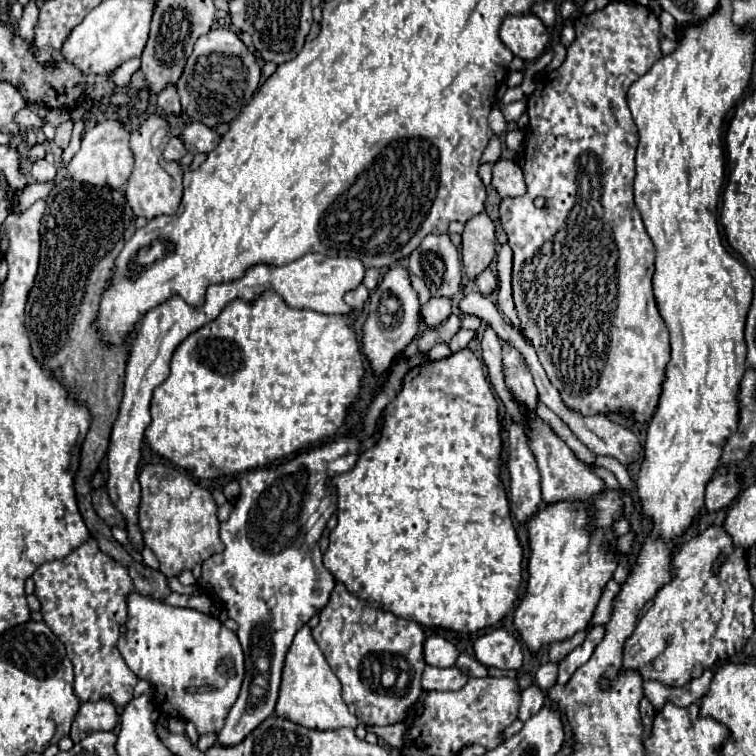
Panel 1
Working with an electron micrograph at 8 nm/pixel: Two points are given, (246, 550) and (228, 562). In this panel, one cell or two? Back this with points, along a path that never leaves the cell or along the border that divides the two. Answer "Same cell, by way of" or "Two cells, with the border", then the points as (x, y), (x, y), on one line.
Same cell, by way of (239, 559)

